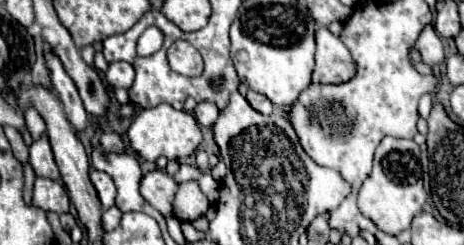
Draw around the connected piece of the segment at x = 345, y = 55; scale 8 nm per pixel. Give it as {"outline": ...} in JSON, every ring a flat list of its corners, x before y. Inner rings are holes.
{"outline":[[319,27,315,33,317,39,317,53,315,53,315,83,339,85,355,75,355,61,349,49,343,45,339,37,335,37,327,27]]}

